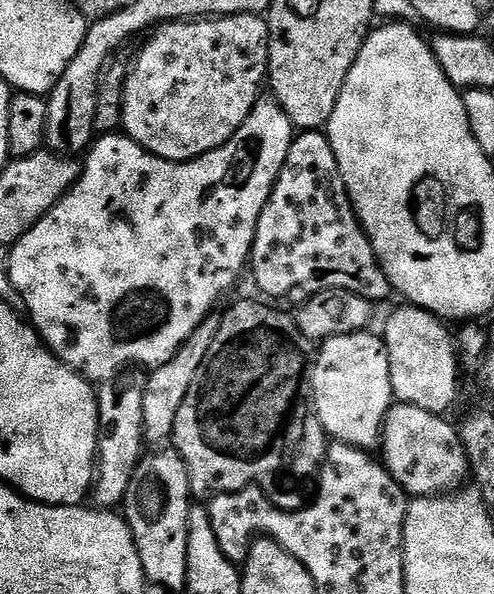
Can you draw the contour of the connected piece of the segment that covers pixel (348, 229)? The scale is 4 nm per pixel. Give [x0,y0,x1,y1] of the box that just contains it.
[251,130,394,304]

